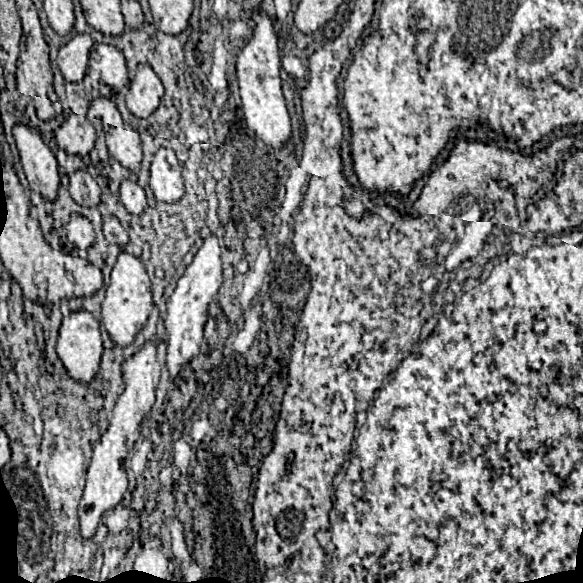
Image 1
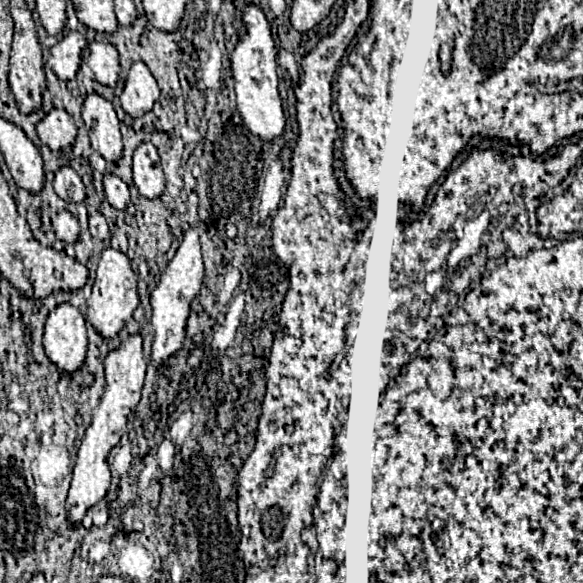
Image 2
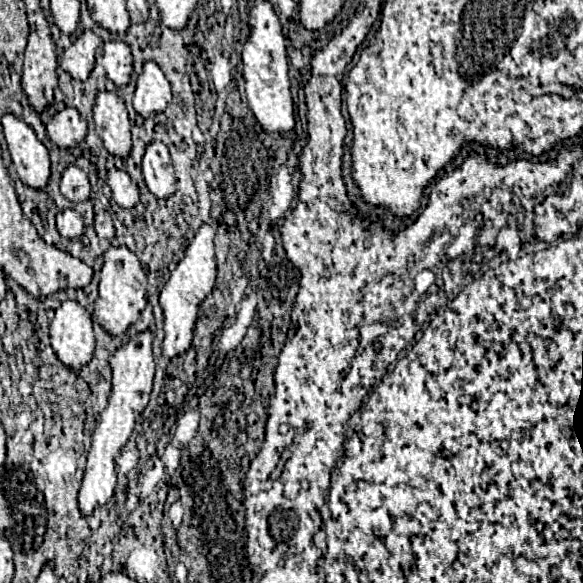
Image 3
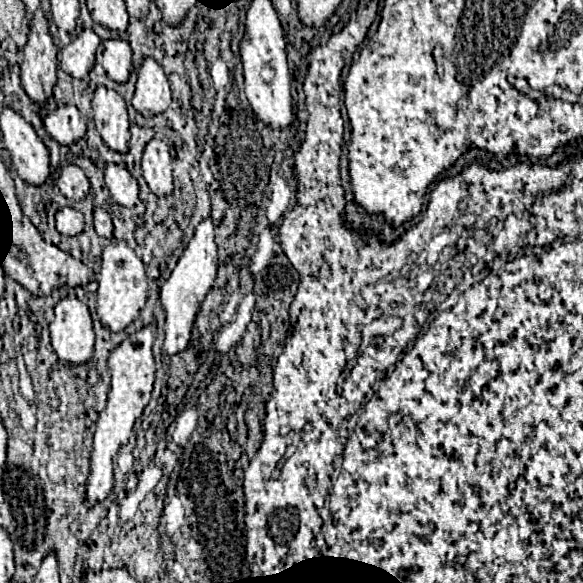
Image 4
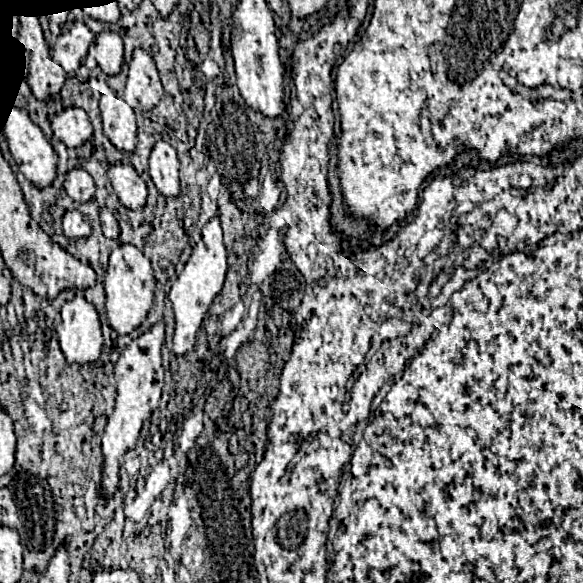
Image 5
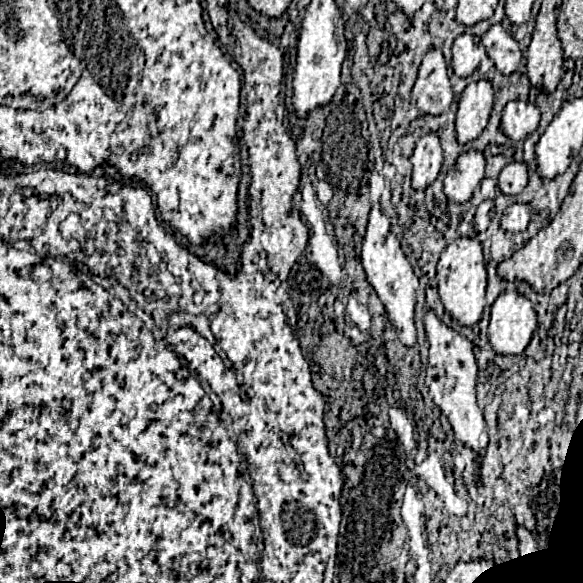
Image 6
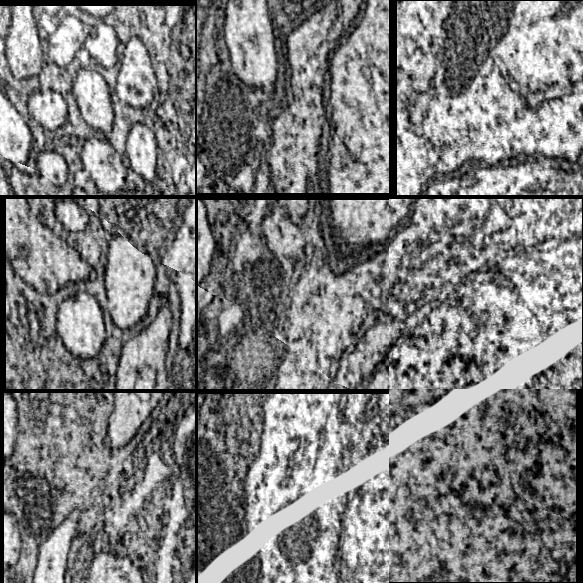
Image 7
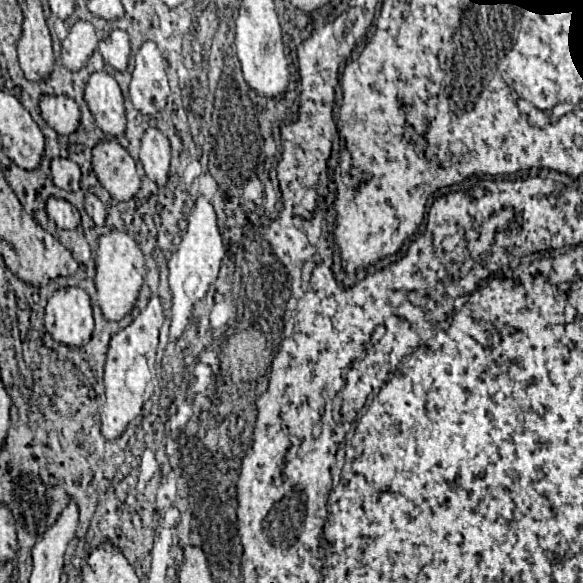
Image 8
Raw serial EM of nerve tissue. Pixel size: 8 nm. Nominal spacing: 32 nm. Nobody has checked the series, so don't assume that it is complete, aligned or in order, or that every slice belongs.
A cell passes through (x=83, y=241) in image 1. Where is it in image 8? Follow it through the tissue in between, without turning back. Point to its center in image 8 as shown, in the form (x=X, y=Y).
(x=65, y=215)

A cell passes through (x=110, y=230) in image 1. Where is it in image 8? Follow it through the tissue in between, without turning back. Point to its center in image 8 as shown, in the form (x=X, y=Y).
(x=96, y=210)

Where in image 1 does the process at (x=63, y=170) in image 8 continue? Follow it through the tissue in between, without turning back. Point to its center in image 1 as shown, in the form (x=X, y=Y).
(x=83, y=189)

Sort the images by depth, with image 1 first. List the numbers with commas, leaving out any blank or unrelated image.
1, 2, 3, 4, 5, 6, 7, 8

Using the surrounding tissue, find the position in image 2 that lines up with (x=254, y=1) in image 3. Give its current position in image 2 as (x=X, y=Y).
(x=243, y=0)

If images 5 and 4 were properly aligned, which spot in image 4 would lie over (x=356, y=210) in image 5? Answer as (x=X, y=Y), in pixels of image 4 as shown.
(x=364, y=215)

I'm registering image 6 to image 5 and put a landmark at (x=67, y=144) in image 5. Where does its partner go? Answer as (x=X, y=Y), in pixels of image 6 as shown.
(x=523, y=139)

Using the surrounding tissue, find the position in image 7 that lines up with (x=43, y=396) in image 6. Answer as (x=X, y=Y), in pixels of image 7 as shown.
(x=531, y=399)

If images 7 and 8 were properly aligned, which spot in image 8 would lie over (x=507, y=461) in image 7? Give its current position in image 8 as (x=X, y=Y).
(x=515, y=458)

